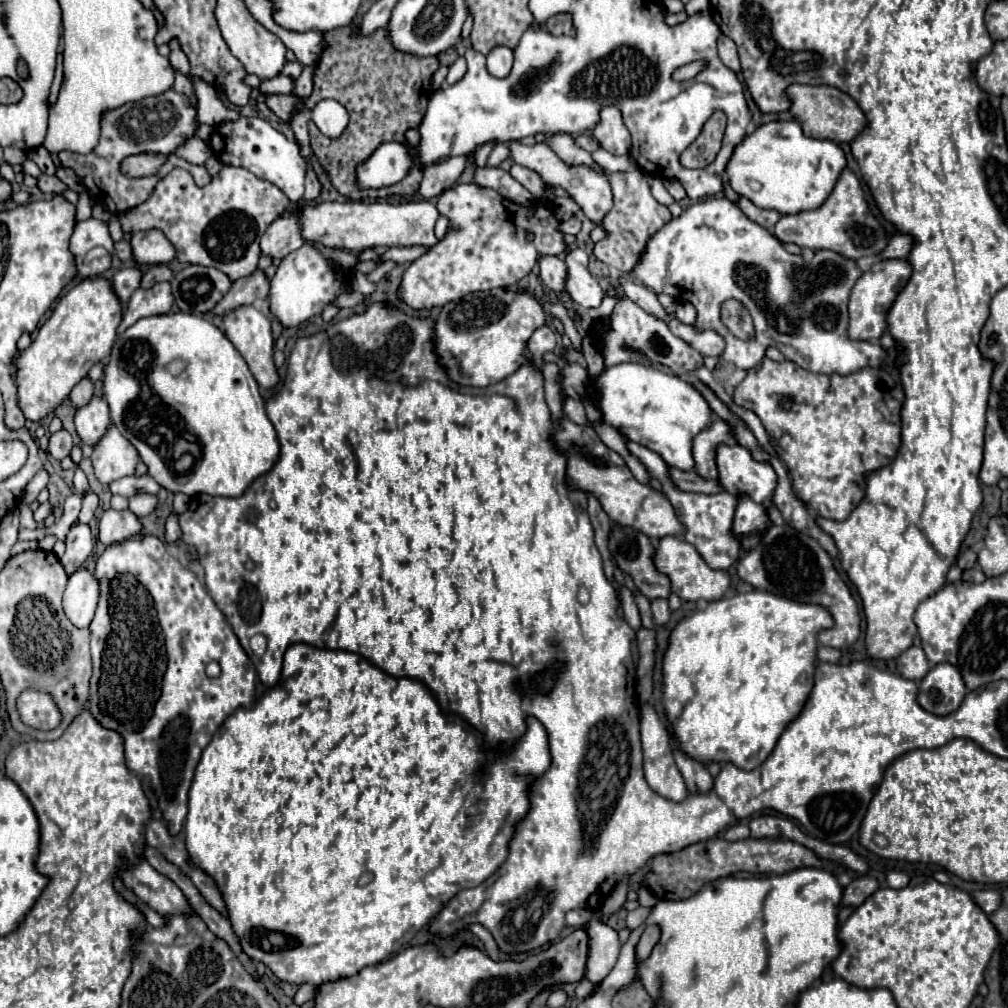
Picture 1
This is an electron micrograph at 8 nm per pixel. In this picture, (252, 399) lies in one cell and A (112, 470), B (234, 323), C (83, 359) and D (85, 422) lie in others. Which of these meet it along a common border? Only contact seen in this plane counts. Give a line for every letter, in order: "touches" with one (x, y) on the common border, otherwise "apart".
A: touches (127, 439)
B: touches (241, 356)
C: touches (111, 349)
D: touches (108, 408)

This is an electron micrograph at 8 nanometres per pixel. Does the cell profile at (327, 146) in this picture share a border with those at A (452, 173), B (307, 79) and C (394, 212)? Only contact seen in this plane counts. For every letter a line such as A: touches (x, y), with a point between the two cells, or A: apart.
A: touches (420, 180)
B: touches (312, 84)
C: touches (366, 200)

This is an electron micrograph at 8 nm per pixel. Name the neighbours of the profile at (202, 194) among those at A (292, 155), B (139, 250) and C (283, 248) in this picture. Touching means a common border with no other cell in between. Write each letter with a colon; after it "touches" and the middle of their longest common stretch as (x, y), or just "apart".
A: touches (261, 178)
B: touches (160, 233)
C: touches (263, 234)

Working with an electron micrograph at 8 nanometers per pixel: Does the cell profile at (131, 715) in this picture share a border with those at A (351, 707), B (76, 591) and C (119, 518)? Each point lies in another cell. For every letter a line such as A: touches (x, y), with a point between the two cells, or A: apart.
A: touches (200, 758)
B: touches (98, 596)
C: touches (121, 541)

